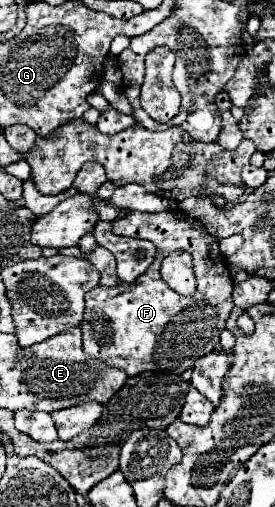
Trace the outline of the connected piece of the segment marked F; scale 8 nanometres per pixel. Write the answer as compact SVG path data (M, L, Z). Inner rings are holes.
M132 212L130 216L116 220L112 224L112 232L118 236L150 240L156 246L156 258L146 274L134 282L132 290L108 296L106 286L96 286L94 292L86 294L84 322L80 326L84 352L110 366L126 370L128 376L146 371L180 375L192 368L200 356L218 346L220 332L234 308L234 282L218 248L218 238L210 236L194 216L186 216L182 212ZM180 248L188 248L192 254L197 287L196 294L190 298L172 292L160 278L160 262ZM184 310L188 310L188 314L180 314Z

